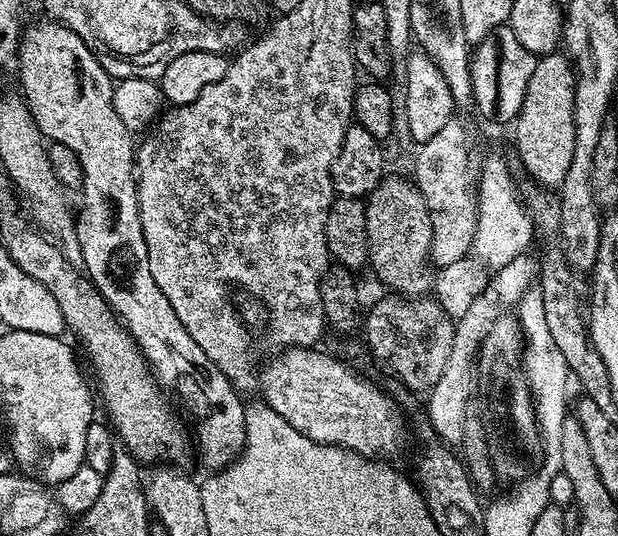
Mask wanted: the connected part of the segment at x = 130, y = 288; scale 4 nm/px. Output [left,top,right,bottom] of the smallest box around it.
[17,20,245,472]

